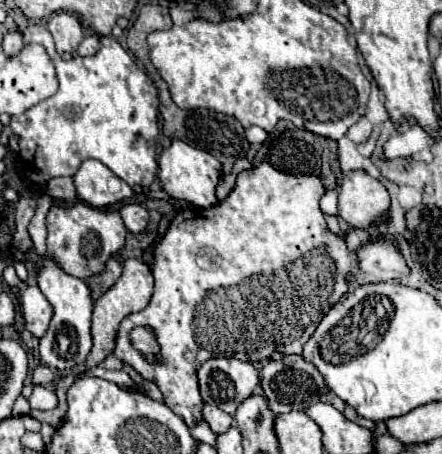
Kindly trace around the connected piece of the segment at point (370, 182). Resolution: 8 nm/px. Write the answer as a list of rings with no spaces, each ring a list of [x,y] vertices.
[[[350,171],[342,177],[338,215],[352,229],[370,229],[388,221],[390,197],[384,185],[366,171]]]

